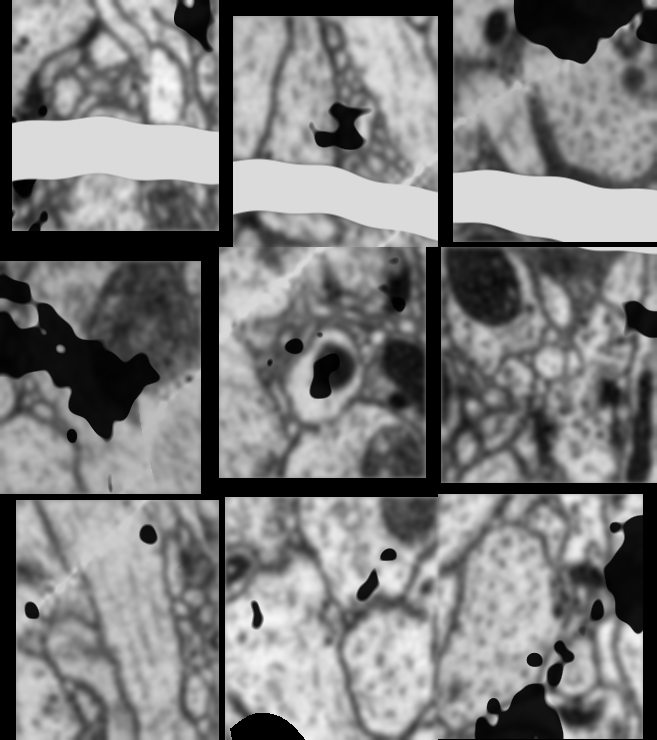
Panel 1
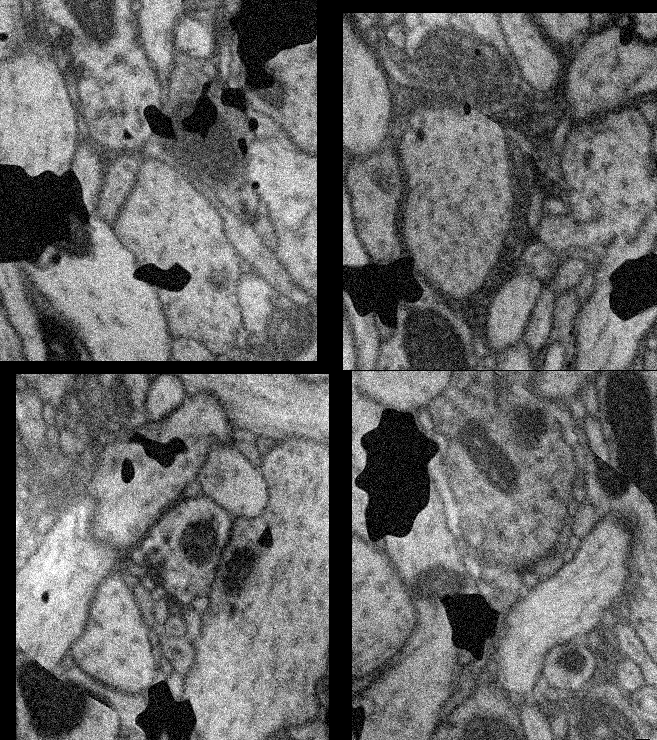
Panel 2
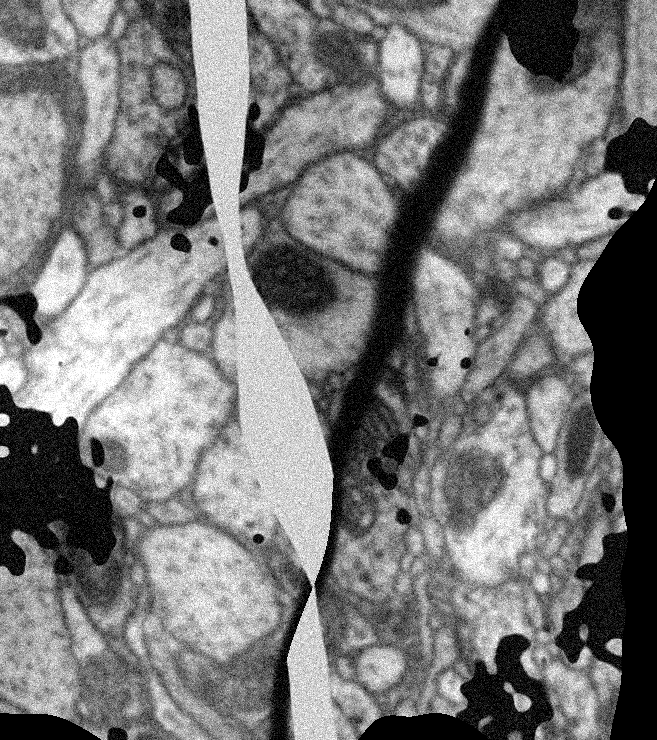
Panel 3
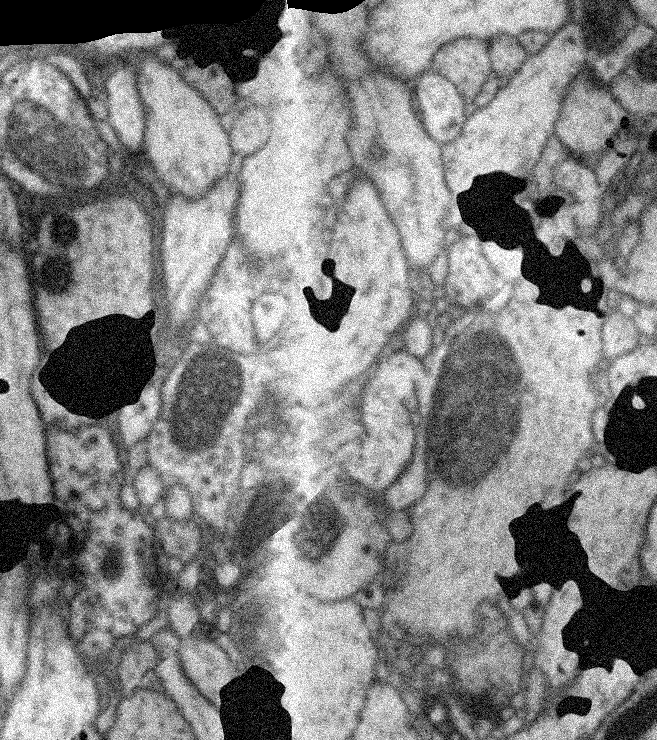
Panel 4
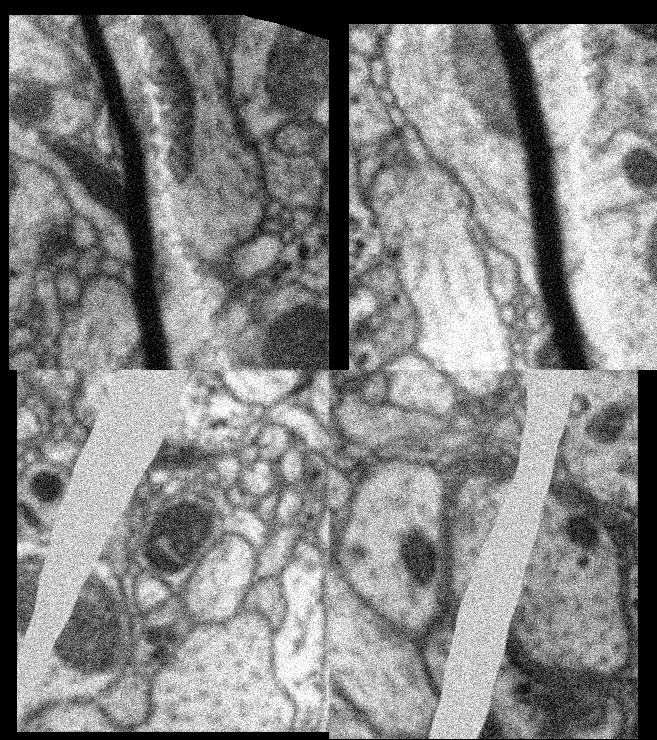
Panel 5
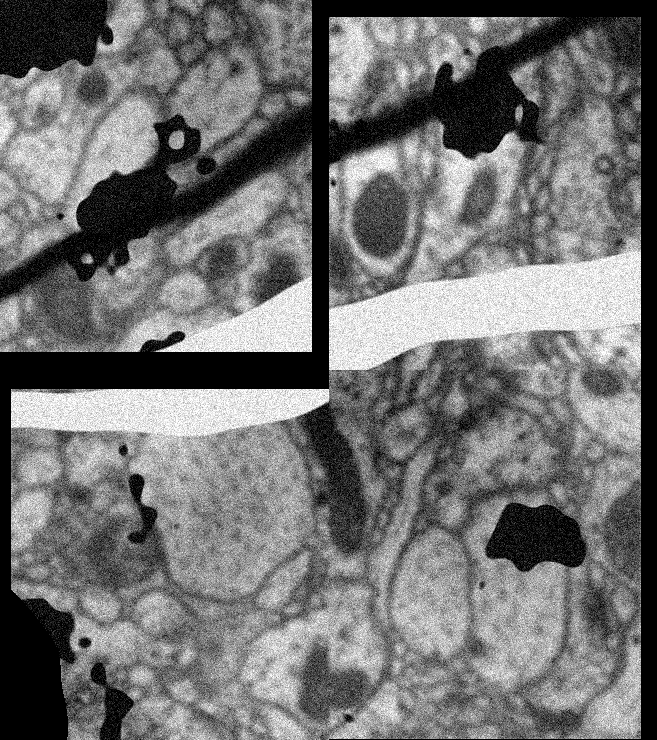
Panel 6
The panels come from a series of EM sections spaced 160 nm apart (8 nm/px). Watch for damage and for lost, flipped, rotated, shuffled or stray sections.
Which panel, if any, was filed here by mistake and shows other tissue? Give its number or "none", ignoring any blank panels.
6

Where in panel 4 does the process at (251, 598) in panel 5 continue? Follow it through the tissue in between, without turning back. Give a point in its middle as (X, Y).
(139, 657)

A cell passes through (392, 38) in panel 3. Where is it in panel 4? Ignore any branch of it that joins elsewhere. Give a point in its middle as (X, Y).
(442, 110)

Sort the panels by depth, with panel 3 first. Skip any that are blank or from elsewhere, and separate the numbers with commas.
3, 2, 4, 1, 5

